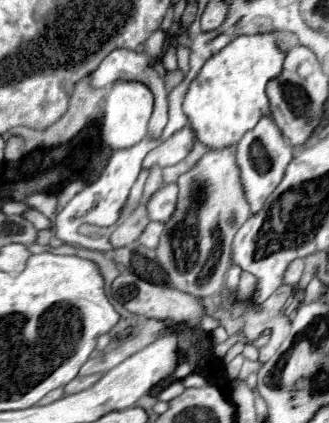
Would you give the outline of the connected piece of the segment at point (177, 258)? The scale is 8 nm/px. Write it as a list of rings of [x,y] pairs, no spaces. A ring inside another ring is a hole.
[[[234,148],[210,150],[202,160],[178,178],[178,206],[156,248],[158,264],[168,274],[170,284],[196,298],[208,298],[214,306],[222,302],[226,270],[232,258],[232,240],[248,220],[250,210],[240,186]]]

